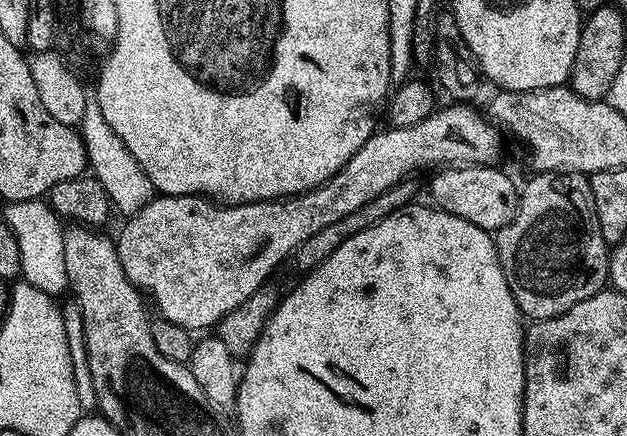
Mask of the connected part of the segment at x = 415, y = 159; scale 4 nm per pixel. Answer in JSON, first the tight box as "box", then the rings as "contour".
{"box":[117,102,503,330],"contour":[[[451,102],[448,108],[440,107],[426,116],[417,126],[393,128],[390,126],[376,131],[349,162],[333,178],[326,180],[308,192],[296,196],[285,196],[282,200],[254,200],[252,204],[224,204],[206,196],[165,196],[156,195],[140,212],[134,213],[131,220],[117,236],[117,247],[121,266],[135,287],[155,299],[159,307],[158,315],[188,330],[211,330],[223,317],[228,316],[237,306],[241,306],[275,272],[275,267],[283,259],[290,257],[317,230],[325,230],[345,214],[361,210],[365,202],[373,202],[377,194],[408,179],[411,172],[422,168],[438,169],[440,166],[462,166],[464,164],[494,165],[503,148],[500,129],[486,115],[471,108],[467,102]]]}

